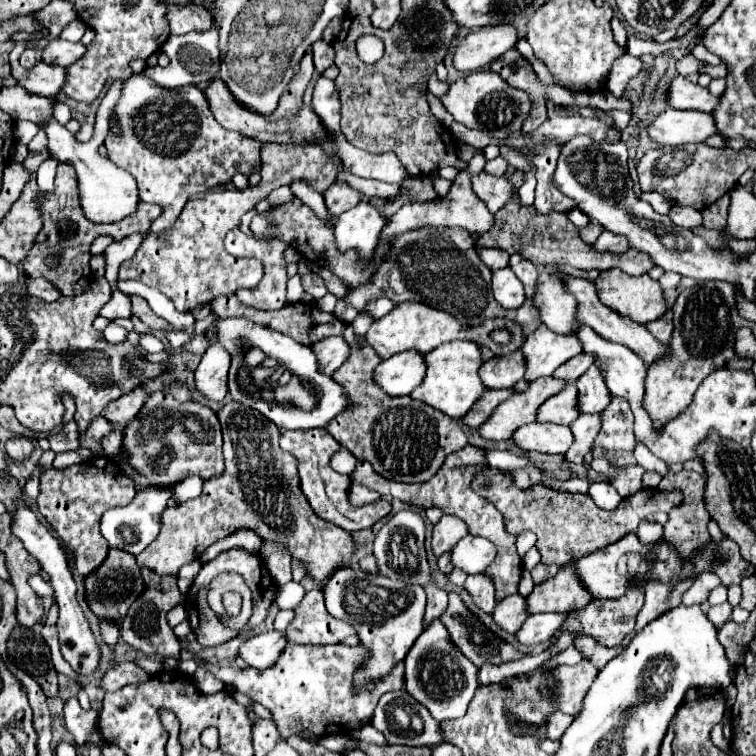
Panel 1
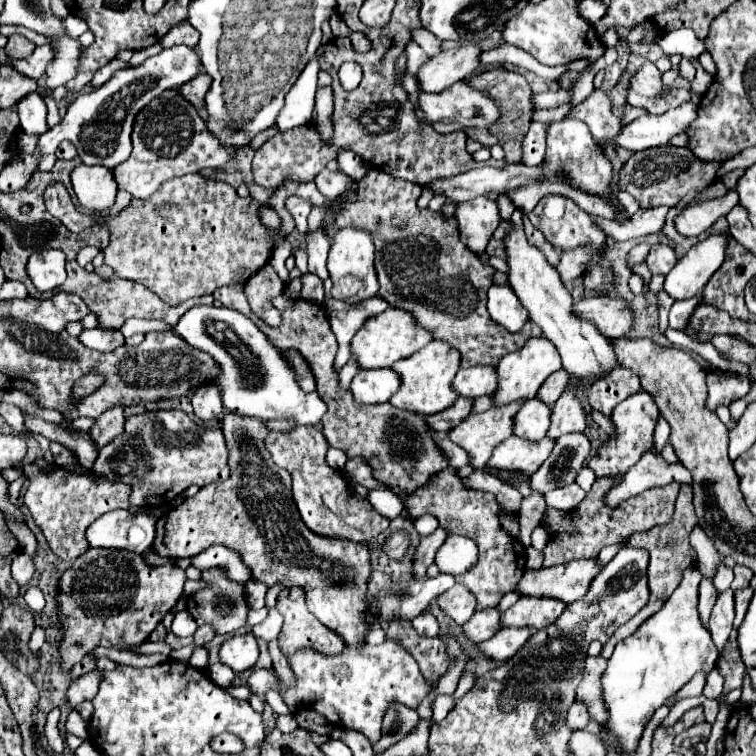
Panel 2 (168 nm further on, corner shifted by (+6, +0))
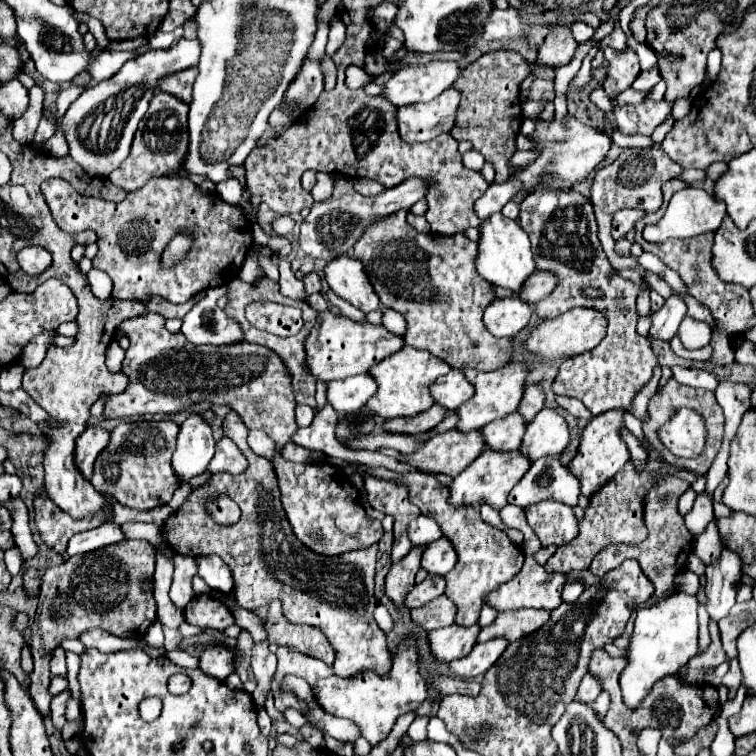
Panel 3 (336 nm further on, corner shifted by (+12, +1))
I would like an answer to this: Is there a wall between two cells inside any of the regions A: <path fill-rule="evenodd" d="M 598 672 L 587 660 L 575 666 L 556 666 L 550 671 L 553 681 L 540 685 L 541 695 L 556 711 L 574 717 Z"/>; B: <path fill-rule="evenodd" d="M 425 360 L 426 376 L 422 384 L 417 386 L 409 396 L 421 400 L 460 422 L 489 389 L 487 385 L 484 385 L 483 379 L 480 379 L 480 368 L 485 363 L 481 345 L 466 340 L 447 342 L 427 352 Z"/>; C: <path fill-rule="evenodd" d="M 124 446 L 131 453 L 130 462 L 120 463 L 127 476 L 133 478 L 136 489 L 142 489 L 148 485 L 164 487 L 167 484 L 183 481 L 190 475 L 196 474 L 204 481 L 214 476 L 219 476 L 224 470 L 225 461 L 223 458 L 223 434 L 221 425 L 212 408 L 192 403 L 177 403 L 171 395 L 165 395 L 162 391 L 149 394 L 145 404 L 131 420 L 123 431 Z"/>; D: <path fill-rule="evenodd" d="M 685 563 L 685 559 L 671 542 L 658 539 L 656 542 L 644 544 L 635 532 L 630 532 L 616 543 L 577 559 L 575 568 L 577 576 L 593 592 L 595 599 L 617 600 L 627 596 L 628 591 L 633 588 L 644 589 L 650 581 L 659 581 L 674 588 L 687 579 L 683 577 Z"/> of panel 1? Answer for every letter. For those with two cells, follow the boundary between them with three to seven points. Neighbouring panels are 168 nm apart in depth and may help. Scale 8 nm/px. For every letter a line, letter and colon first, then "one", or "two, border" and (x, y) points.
A: one
B: one
C: one
D: one

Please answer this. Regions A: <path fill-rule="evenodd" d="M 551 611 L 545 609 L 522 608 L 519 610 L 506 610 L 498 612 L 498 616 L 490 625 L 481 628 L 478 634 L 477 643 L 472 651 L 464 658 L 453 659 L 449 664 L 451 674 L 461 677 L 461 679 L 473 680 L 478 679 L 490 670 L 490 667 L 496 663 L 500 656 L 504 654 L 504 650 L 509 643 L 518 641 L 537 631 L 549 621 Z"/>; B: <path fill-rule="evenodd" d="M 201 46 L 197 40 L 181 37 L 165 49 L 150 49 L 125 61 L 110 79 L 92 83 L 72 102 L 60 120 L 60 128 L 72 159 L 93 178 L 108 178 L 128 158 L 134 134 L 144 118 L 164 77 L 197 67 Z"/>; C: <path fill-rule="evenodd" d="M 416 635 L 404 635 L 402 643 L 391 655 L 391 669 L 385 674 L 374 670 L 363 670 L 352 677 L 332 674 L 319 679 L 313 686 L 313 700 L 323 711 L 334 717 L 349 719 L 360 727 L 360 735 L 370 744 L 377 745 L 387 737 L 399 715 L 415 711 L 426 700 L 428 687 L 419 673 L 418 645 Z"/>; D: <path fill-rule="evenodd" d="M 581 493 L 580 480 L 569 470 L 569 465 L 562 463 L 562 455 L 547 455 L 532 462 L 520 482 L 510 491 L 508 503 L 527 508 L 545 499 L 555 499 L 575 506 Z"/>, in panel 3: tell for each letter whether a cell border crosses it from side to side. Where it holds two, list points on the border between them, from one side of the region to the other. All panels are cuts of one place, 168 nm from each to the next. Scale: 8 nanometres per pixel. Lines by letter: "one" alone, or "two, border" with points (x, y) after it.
A: two, border (477, 642), (495, 637), (504, 637), (509, 642)
B: one
C: one
D: one

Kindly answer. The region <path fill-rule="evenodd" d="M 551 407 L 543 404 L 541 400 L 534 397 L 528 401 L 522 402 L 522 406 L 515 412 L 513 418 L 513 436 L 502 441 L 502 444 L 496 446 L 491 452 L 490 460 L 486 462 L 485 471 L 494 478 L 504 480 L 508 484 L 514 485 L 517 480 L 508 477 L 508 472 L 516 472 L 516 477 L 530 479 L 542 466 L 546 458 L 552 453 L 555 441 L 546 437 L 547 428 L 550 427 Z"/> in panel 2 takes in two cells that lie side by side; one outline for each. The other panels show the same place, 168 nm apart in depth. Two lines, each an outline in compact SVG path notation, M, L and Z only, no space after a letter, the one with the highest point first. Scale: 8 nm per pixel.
M534 397L522 402L513 418L513 435L518 438L536 441L546 437L550 427L551 407Z
M510 436L496 446L486 462L485 471L494 478L514 485L517 480L508 477L508 472L516 472L516 477L530 479L552 453L555 441L542 437L531 441L518 436Z

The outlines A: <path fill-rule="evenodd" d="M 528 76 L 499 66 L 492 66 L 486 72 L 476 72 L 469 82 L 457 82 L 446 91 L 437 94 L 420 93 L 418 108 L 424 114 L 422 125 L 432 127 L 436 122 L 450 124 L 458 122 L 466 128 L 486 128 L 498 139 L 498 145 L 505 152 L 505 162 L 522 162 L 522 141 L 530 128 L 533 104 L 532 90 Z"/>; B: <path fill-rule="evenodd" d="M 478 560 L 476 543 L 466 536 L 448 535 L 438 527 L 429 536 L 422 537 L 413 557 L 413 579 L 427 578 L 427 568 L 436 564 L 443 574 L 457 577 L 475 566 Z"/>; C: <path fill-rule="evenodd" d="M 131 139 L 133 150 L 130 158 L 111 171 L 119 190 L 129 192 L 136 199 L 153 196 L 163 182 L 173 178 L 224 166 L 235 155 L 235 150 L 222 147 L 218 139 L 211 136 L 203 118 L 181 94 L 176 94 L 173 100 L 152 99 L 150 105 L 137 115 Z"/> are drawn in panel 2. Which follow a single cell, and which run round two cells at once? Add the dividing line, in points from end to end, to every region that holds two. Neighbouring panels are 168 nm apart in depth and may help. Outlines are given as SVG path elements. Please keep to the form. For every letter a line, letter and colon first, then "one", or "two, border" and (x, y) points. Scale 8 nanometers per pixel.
A: two, border (466, 83), (471, 87), (481, 90), (497, 107), (498, 117), (489, 129)
B: two, border (449, 535), (435, 552), (433, 563)
C: one

